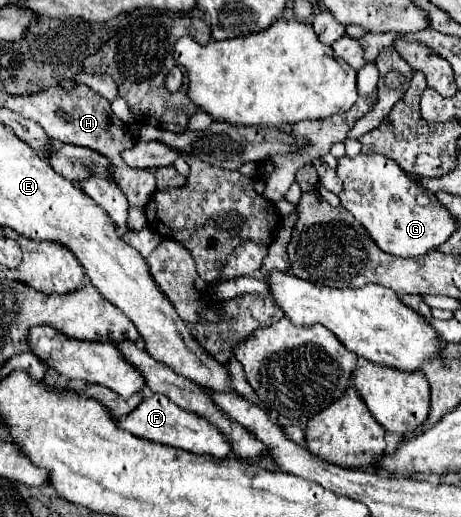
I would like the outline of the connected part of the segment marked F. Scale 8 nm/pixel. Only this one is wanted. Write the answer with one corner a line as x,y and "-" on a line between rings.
150,395
146,397
128,417
124,417
124,421
118,421
122,429
134,433
136,437
142,439
150,439
150,441
158,441
170,447
182,447
184,451
190,453
206,453
206,455
214,455
214,457
228,457
232,453
232,447
228,443
228,437
216,427
212,425
208,419
184,411
182,407
178,407
174,401
170,401
164,395

